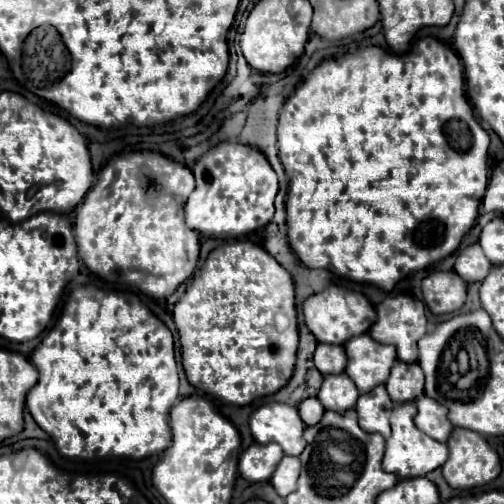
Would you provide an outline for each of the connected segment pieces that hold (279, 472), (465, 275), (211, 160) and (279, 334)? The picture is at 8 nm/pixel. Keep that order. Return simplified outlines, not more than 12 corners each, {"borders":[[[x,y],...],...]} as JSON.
{"borders":[[[284,455],[272,485],[280,497],[296,489],[300,459]],[[474,243],[458,253],[454,271],[466,283],[482,281],[492,263]],[[222,141],[192,167],[186,225],[240,237],[272,221],[279,182]],[[216,247],[174,307],[188,381],[274,395],[298,349],[294,281]]]}

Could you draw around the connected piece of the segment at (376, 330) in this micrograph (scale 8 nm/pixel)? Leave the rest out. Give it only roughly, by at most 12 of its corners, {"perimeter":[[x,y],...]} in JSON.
{"perimeter":[[386,297],[372,339],[394,345],[398,359],[416,363],[426,333],[424,303]]}

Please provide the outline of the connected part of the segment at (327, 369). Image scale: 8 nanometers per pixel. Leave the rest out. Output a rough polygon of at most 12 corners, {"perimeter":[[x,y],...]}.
{"perimeter":[[318,343],[316,369],[322,375],[342,373],[346,353],[342,345]]}

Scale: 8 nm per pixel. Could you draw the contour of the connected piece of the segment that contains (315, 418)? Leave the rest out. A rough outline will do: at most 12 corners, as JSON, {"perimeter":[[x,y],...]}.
{"perimeter":[[306,399],[298,405],[306,425],[316,425],[324,407],[318,399]]}

